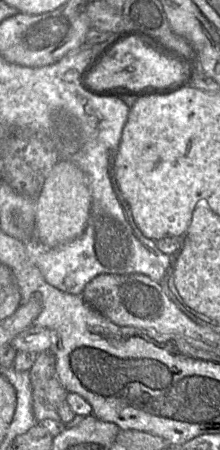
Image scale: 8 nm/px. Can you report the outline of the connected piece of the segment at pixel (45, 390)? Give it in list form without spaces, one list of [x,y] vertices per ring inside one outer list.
[[[49,350],[38,354],[29,371],[33,399],[43,399],[52,407],[66,401],[68,391],[61,384],[56,373],[56,359]]]

